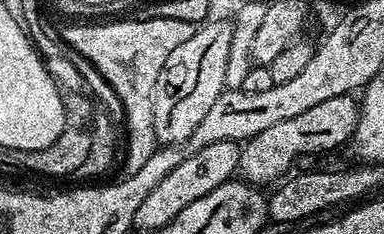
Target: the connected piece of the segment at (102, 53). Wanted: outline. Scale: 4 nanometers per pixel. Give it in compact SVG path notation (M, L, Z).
M122 18L114 24L77 23L81 22L66 23L69 25L60 30L60 39L65 44L69 43L78 57L86 59L119 96L125 111L123 132L126 137L129 135L129 141L125 140L123 144L123 172L130 176L135 174L135 170L140 170L159 147L153 113L153 95L155 82L159 82L159 70L163 70L163 62L171 58L171 53L197 32L198 25L179 22L179 18L151 18L143 22Z

